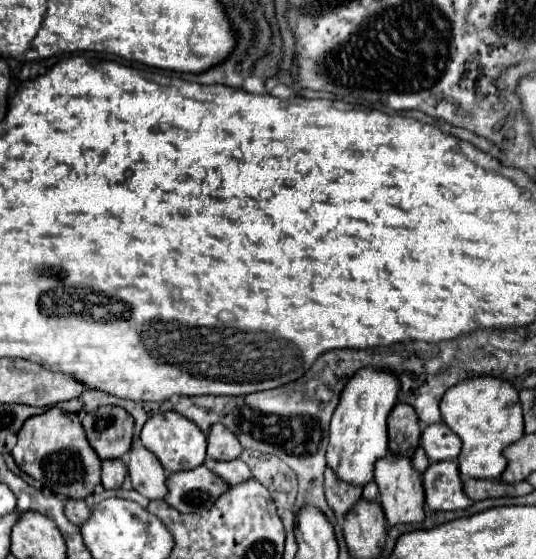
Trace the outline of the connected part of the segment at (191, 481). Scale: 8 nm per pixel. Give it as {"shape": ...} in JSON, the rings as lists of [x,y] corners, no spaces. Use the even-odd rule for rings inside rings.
{"shape":[[[201,465],[191,471],[169,475],[167,489],[169,493],[165,501],[173,509],[179,513],[195,513],[211,509],[211,505],[215,505],[215,501],[229,491],[229,483]]]}

